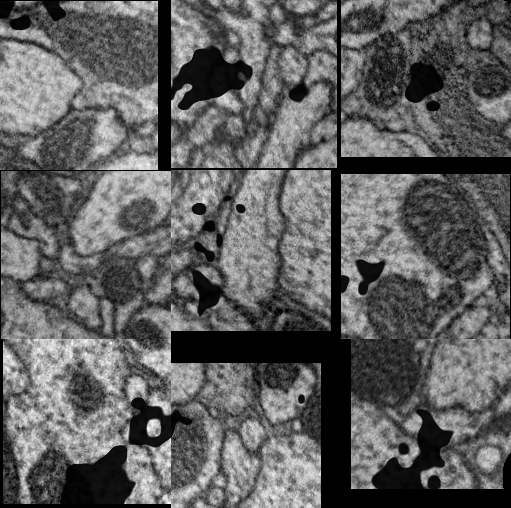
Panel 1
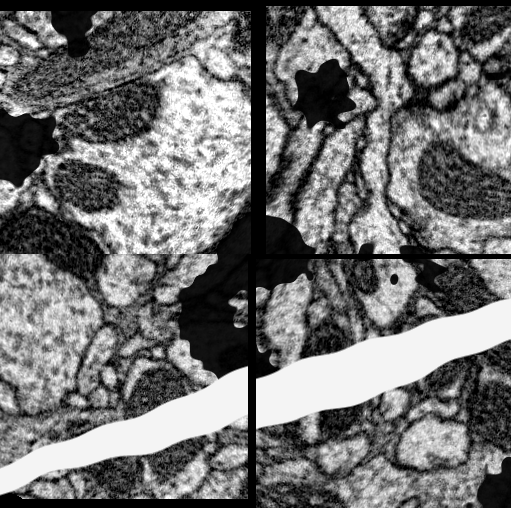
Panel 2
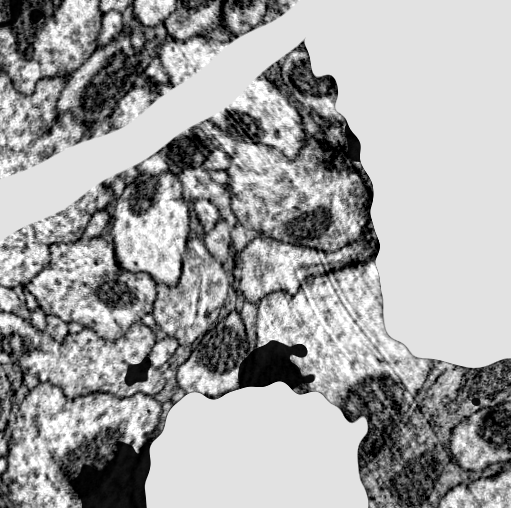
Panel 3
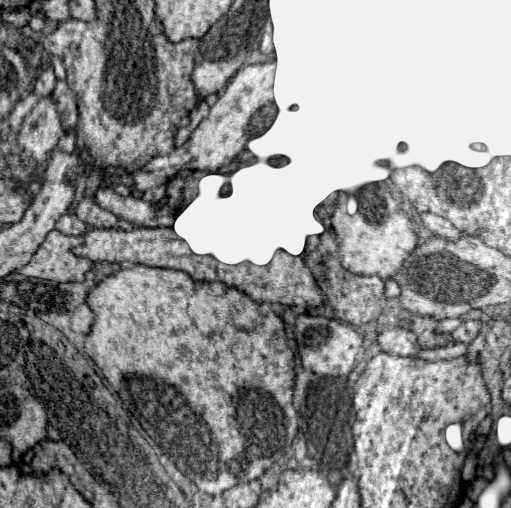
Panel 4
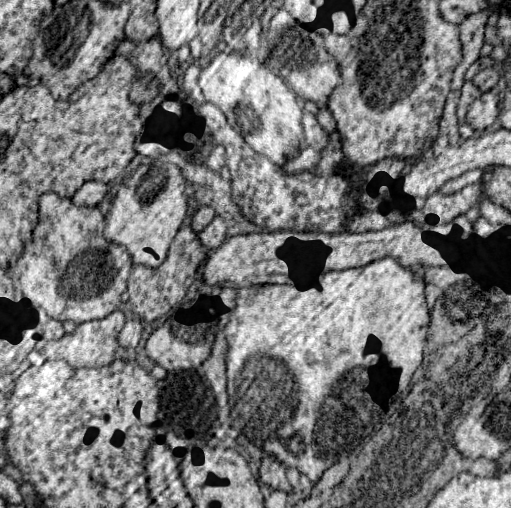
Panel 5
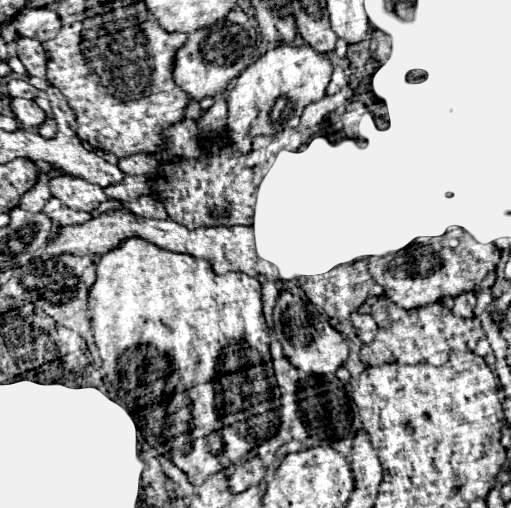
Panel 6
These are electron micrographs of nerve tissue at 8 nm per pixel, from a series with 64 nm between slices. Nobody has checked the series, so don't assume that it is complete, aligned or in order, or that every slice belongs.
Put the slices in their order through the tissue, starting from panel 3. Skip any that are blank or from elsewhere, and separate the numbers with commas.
3, 6, 5, 1, 4, 2

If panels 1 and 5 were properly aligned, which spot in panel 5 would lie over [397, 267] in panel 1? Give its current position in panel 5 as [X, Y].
[301, 384]

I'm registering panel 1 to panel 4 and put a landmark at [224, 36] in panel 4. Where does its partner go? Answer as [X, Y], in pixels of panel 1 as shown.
[62, 140]

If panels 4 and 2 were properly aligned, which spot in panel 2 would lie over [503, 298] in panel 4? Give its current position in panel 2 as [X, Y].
[140, 472]

